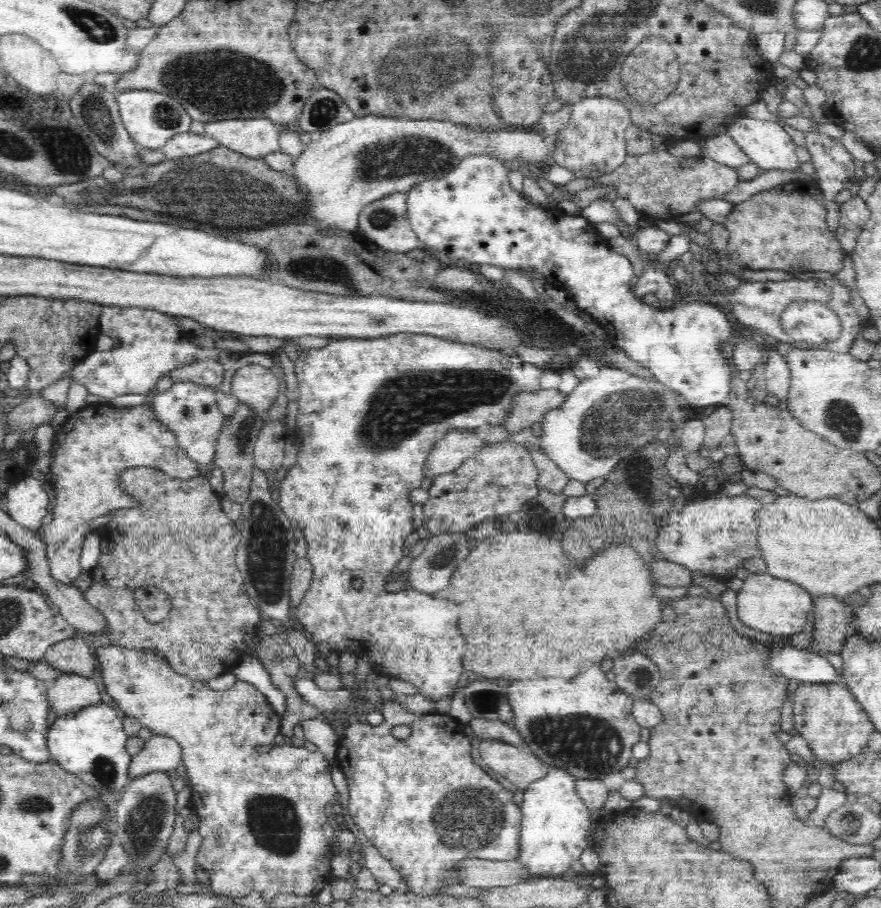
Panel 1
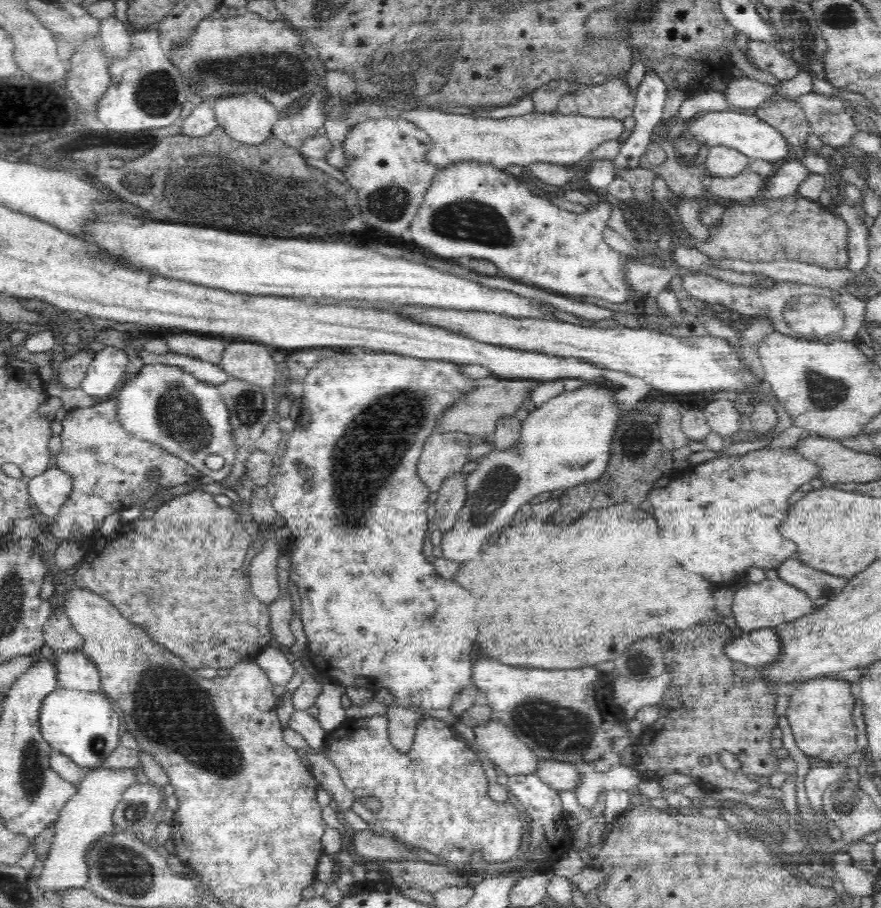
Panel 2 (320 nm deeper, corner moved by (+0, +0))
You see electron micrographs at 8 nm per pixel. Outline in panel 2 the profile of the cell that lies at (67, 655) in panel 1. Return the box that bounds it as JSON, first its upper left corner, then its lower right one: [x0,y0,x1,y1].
[43,613,84,652]

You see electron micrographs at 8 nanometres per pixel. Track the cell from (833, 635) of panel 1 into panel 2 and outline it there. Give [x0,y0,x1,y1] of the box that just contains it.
[776,556,848,609]

